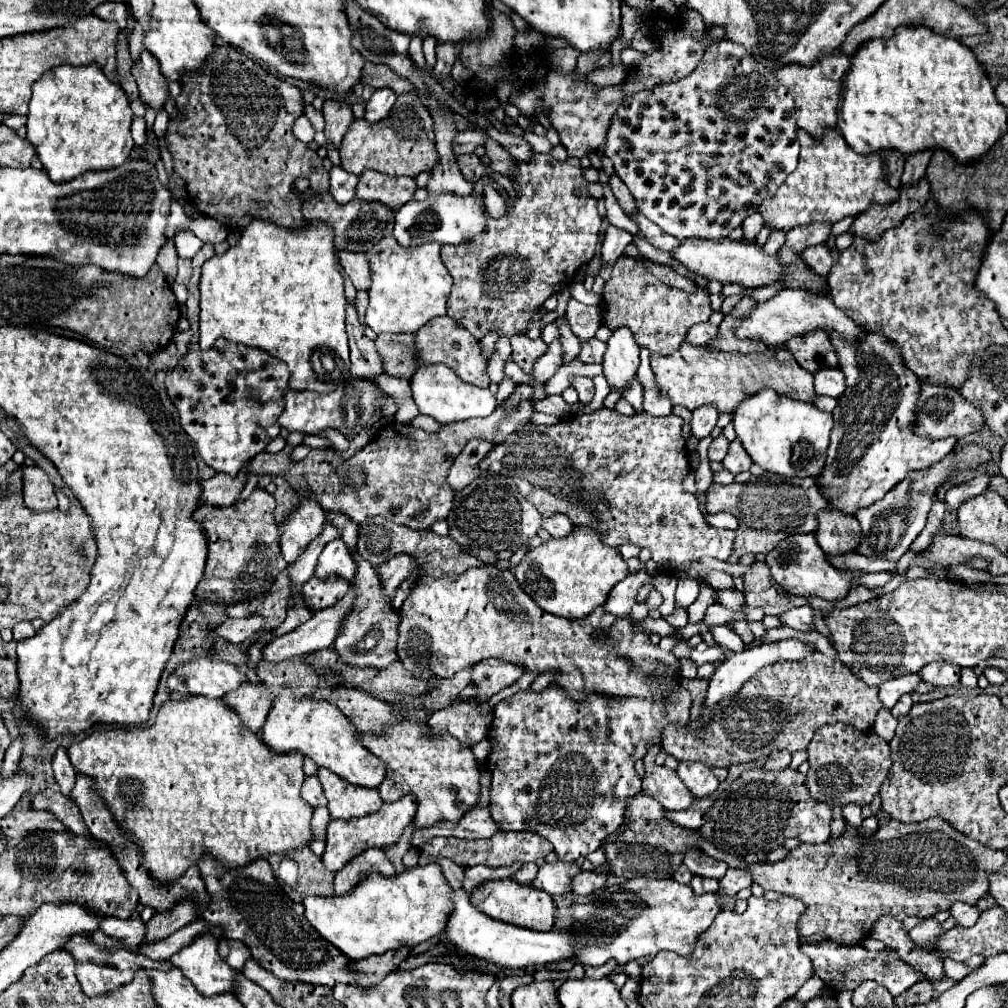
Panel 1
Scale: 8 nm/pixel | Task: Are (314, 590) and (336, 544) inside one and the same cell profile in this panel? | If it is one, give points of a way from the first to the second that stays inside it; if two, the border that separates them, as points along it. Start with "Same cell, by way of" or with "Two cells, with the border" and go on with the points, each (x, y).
Two cells, with the border (314, 576), (317, 579), (320, 579), (321, 581), (326, 581), (327, 579), (333, 577), (340, 577), (341, 579), (346, 579), (347, 581), (349, 581)

